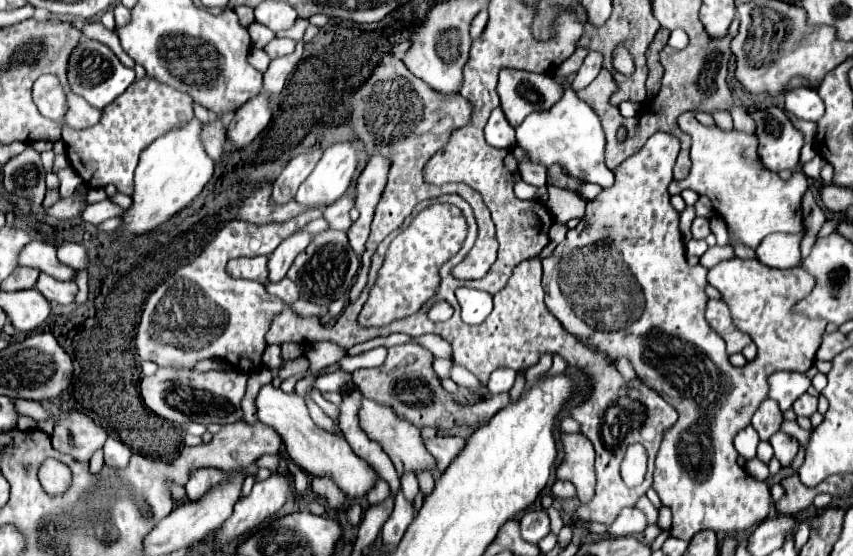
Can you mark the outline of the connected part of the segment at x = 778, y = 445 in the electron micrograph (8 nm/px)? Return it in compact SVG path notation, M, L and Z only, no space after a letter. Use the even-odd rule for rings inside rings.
M778 431L776 435L772 435L770 443L774 447L774 457L778 457L778 461L782 463L782 467L788 467L790 461L796 457L798 449L800 449L800 443L794 437L790 437L790 435L782 433L782 431Z

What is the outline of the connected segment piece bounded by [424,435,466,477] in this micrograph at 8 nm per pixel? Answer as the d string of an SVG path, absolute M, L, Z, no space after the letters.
M436 435L434 439L424 441L424 443L426 443L426 449L436 457L436 463L438 463L436 477L438 477L438 475L442 475L442 471L446 471L446 467L450 465L450 461L454 457L458 457L458 453L464 449L466 439L462 439L462 437L440 437L440 435Z

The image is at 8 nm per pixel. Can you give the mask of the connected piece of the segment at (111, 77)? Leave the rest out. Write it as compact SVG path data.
M82 39L78 43L78 49L74 49L74 53L70 53L68 83L72 87L72 93L84 97L96 109L104 109L106 105L110 105L118 95L122 95L128 89L128 85L132 81L134 81L134 69L124 67L118 61L118 57L100 41Z

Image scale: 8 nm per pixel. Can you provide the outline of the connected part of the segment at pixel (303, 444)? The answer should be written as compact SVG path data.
M264 385L256 397L256 407L258 407L258 419L280 433L292 461L304 471L308 471L310 475L330 475L350 499L364 497L374 487L374 481L378 481L376 471L368 465L368 461L364 461L352 451L352 447L348 445L344 437L338 437L320 429L310 419L306 403L300 395L284 393L282 389Z

